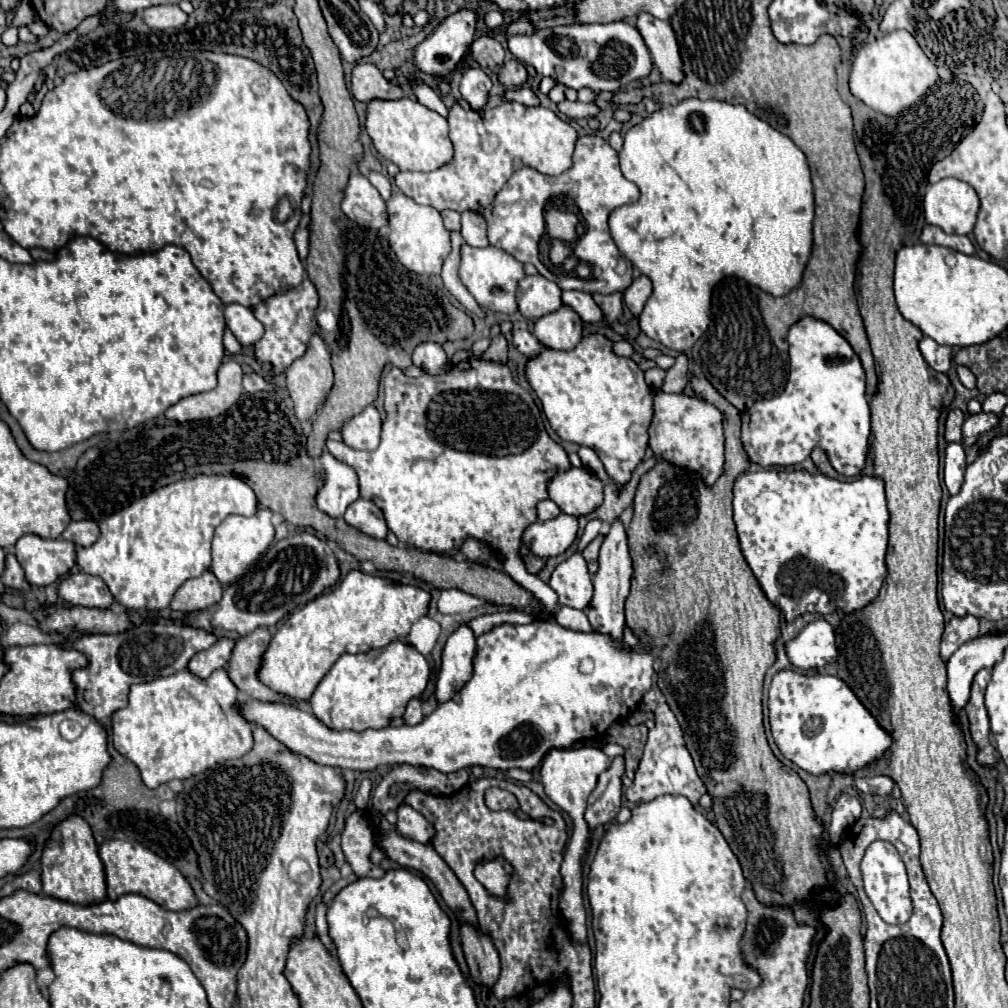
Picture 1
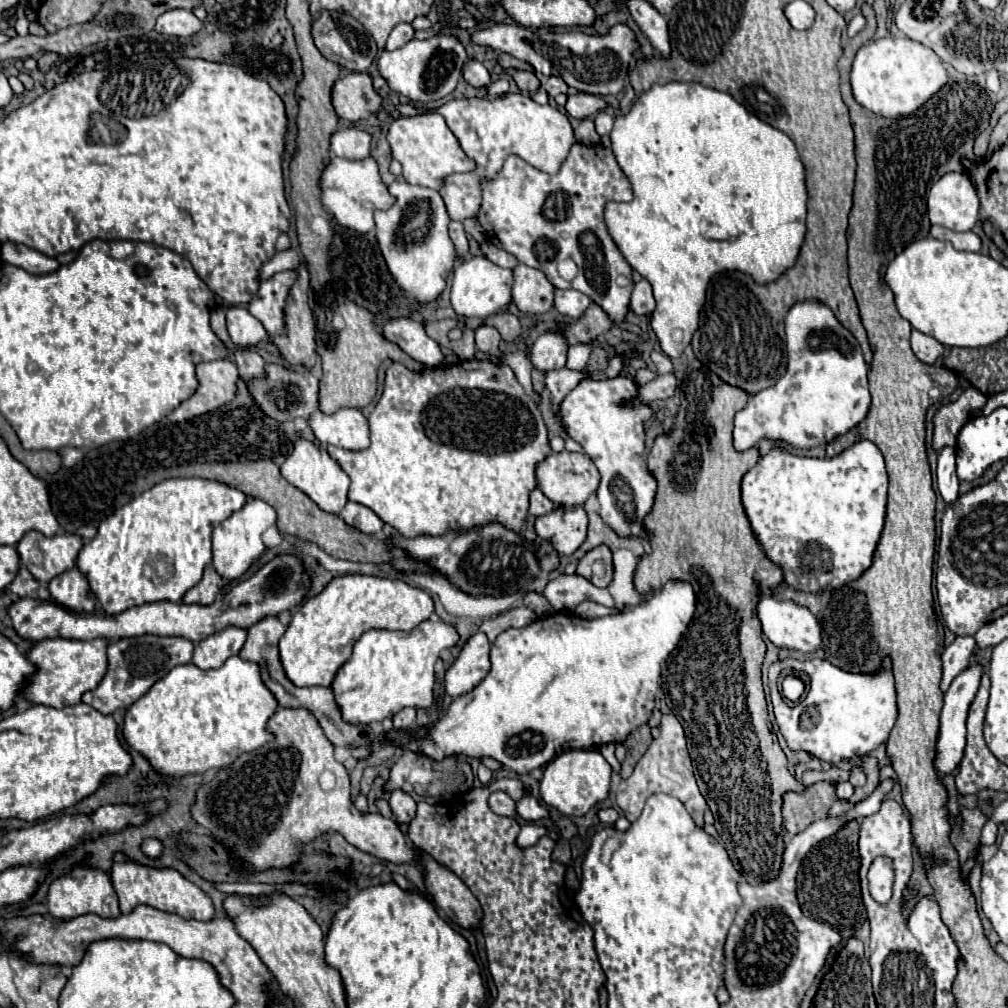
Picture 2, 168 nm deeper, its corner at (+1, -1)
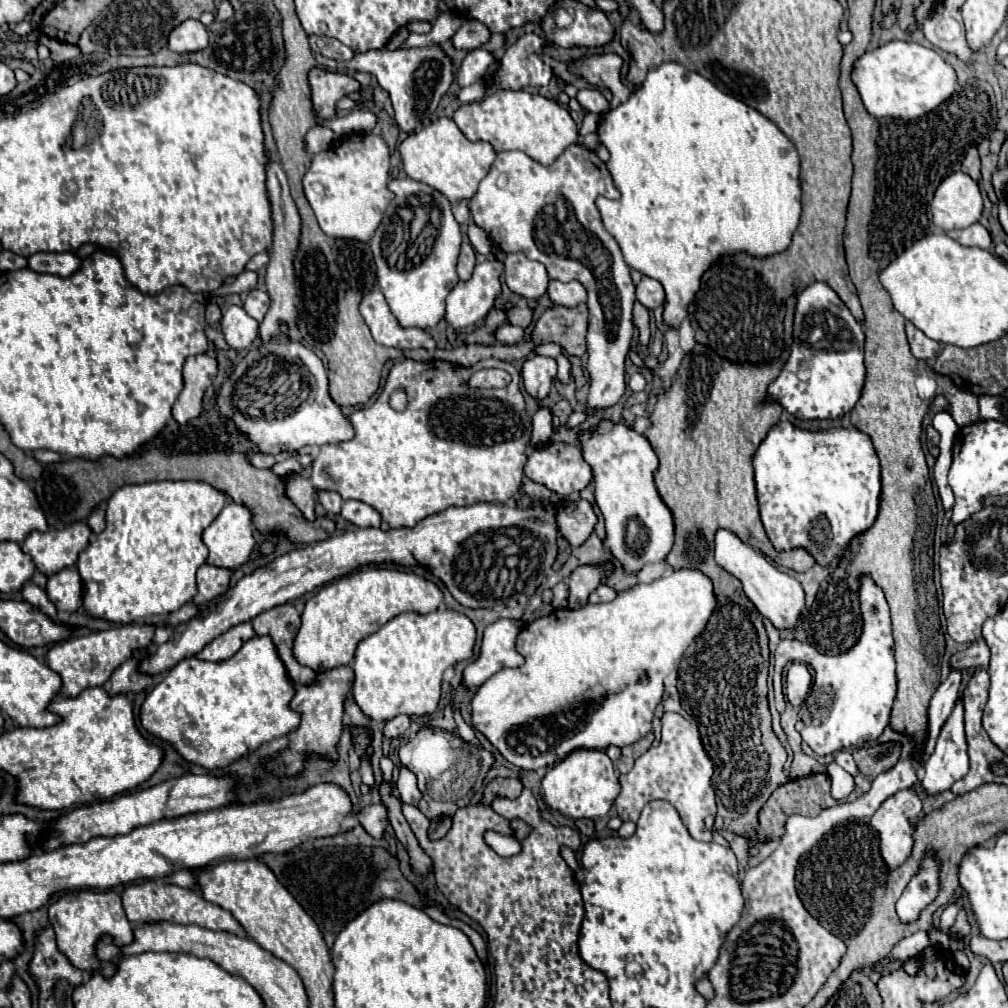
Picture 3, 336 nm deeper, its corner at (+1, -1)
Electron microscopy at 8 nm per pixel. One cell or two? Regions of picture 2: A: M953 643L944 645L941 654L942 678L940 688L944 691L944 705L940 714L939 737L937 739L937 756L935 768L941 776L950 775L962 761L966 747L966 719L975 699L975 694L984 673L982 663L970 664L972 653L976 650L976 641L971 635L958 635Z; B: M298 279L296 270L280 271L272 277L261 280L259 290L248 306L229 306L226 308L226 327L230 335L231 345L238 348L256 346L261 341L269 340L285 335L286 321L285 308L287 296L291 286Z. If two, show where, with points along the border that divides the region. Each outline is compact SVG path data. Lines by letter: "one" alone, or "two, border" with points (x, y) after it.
A: two, border (970, 664), (952, 679), (946, 692)
B: two, border (246, 306), (261, 323), (268, 339)

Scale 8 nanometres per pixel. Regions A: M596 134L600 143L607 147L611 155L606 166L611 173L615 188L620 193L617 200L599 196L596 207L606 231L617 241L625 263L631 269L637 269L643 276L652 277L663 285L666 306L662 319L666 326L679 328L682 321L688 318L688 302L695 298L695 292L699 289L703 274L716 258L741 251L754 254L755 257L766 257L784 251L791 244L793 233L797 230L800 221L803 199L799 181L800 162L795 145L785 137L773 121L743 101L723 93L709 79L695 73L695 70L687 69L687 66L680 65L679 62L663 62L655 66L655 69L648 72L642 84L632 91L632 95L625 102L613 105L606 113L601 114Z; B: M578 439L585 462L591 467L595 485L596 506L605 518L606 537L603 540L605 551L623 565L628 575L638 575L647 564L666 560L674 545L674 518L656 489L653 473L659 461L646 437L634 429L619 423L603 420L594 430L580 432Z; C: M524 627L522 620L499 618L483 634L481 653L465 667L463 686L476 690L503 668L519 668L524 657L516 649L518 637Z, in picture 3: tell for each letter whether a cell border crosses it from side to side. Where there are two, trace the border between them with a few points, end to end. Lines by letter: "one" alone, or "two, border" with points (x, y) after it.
A: one
B: one
C: one

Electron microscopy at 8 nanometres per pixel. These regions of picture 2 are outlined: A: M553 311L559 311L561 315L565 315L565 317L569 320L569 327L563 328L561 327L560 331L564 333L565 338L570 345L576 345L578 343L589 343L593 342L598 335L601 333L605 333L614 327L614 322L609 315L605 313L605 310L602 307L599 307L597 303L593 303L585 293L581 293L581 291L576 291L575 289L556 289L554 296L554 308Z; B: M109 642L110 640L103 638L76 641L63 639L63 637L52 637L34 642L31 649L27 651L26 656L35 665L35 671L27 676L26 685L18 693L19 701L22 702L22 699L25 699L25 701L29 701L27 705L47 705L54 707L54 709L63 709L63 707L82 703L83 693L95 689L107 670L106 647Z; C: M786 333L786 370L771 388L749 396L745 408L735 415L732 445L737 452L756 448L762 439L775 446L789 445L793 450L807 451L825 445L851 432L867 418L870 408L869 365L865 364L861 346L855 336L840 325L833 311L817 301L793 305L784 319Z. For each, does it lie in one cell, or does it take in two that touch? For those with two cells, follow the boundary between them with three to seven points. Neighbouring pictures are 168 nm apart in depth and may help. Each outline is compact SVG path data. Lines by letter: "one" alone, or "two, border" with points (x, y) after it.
A: two, border (591, 301), (578, 319), (569, 321)
B: one
C: one

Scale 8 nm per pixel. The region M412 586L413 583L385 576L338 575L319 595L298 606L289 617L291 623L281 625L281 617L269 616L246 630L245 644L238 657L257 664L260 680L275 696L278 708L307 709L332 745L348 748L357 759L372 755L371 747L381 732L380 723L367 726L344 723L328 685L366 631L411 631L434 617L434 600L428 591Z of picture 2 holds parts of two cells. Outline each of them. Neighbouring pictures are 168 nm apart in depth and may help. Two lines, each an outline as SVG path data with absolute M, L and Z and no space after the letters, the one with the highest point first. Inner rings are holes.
M362 574L338 575L319 593L298 606L290 615L291 623L287 621L287 630L278 641L280 650L280 665L287 680L296 687L328 687L333 682L339 667L351 657L353 646L361 635L370 629L385 629L388 631L411 631L434 617L434 600L425 587L412 587L413 583L385 576Z
M278 616L265 617L258 623L246 630L247 636L243 648L238 653L244 661L252 661L260 668L260 680L263 680L264 685L271 691L272 696L278 704L278 708L285 709L307 709L308 713L319 723L327 740L331 741L332 745L341 745L348 748L353 757L363 758L372 755L372 745L377 741L380 734L380 723L370 724L367 726L348 725L344 723L340 716L339 710L335 703L335 698L331 688L329 687L296 687L292 685L283 671L283 666L280 665L280 650L278 641L287 630L287 623L279 623L282 620Z

